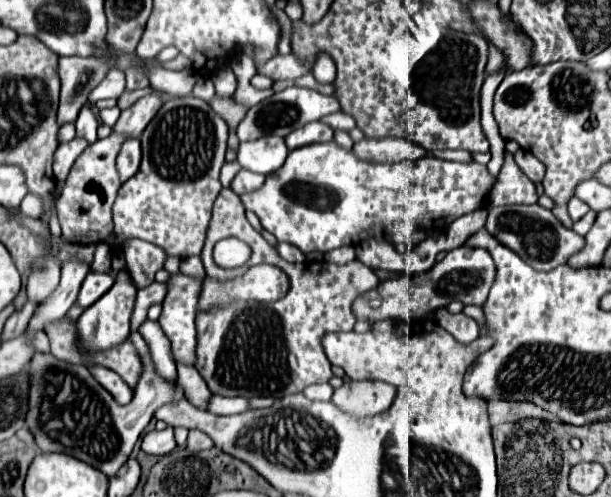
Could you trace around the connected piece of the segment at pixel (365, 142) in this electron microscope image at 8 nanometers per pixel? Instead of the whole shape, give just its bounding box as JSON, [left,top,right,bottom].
[352,137,428,163]

